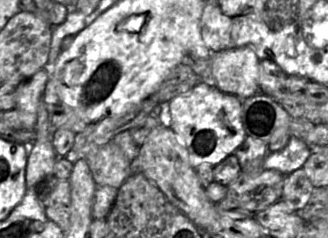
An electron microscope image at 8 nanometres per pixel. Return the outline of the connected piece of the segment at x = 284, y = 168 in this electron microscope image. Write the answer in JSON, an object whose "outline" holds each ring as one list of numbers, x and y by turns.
{"outline":[[290,136,286,146,279,151,269,151,262,162,262,169,276,170,286,175,299,168,310,155,310,147,301,139]]}

